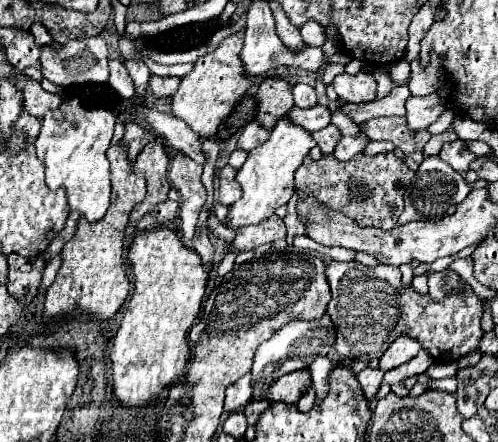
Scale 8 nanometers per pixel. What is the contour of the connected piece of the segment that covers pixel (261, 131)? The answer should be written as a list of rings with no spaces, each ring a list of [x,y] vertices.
[[[254,120],[248,122],[238,138],[238,148],[240,150],[252,150],[256,146],[260,146],[264,140],[268,138],[268,130],[266,128],[260,128],[260,124],[256,124]]]

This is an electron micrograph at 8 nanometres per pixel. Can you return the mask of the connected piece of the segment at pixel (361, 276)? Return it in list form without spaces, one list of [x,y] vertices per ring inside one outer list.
[[[332,260],[326,266],[326,276],[332,288],[332,300],[326,314],[336,328],[334,348],[344,360],[370,362],[372,358],[380,358],[388,344],[402,332],[420,340],[422,348],[426,348],[436,362],[458,360],[478,348],[478,340],[482,338],[482,300],[468,284],[462,296],[452,294],[444,302],[432,302],[428,296],[420,296],[412,286],[404,288],[400,270],[388,264],[372,268],[356,260]]]

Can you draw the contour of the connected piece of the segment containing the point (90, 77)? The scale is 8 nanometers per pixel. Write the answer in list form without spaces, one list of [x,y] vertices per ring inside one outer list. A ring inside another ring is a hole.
[[[100,36],[84,38],[84,40],[68,40],[62,48],[42,48],[40,64],[44,78],[60,86],[86,84],[86,82],[102,84],[108,80],[108,48],[104,38]]]

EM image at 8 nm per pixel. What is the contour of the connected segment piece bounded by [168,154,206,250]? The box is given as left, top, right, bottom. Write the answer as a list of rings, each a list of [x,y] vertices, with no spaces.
[[[184,154],[172,158],[168,178],[180,192],[180,238],[188,250],[192,248],[198,214],[206,202],[206,188],[200,180],[202,166]]]

